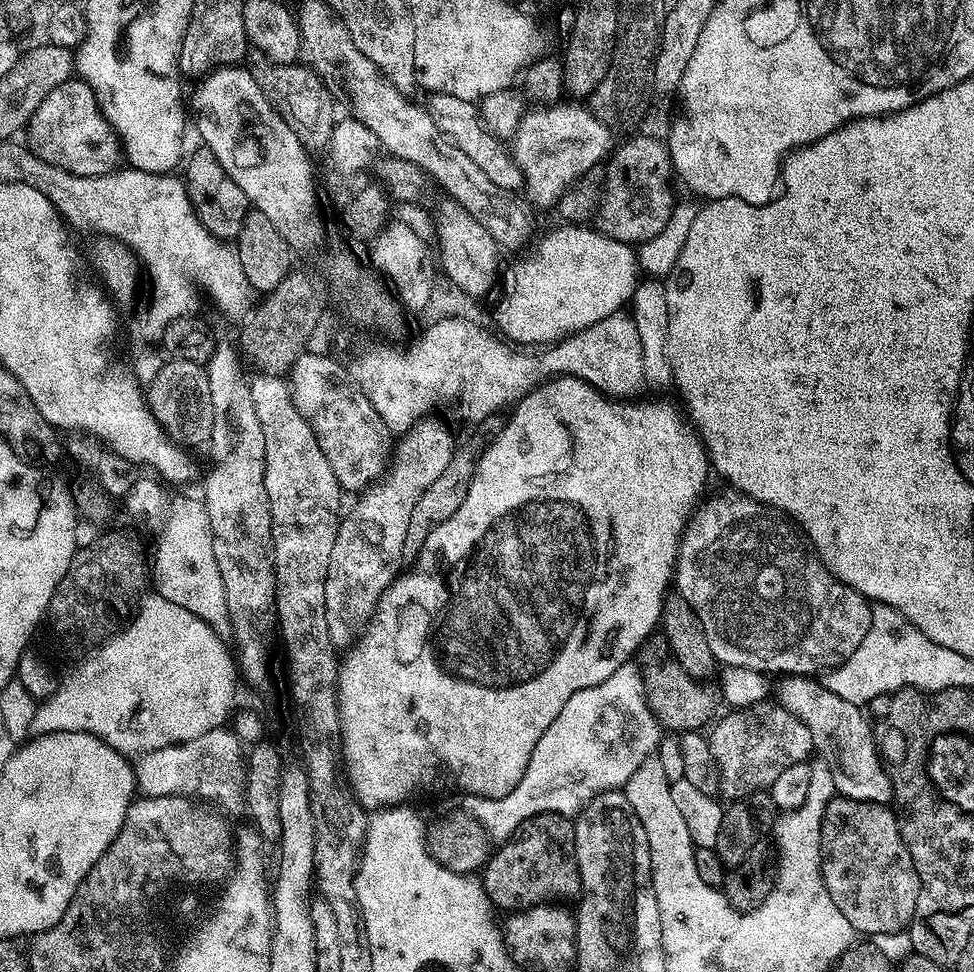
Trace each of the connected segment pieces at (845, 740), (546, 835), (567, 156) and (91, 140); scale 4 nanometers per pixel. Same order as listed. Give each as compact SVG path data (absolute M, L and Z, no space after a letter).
M792 678L780 688L779 704L804 723L812 735L813 749L819 759L832 769L834 786L839 795L851 800L868 800L871 804L887 805L893 799L892 779L880 759L880 750L874 728L868 725L861 705L838 698L821 683L811 684L808 678Z
M540 812L537 816L522 822L516 833L509 836L492 852L488 863L482 869L482 883L489 905L493 909L501 908L504 914L515 914L525 908L533 908L539 904L555 901L557 898L564 898L560 896L579 897L580 871L574 846L575 829L576 825L569 817L560 816L556 812Z
M564 103L529 107L510 141L512 156L524 175L526 193L536 204L555 205L561 192L591 168L603 165L614 148L613 129L607 128L583 103Z
M79 78L46 94L42 106L28 119L27 136L27 147L34 155L75 176L108 176L122 164L121 137L104 117L96 91Z

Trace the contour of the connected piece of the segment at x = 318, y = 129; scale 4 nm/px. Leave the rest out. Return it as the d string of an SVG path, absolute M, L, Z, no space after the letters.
M252 48L246 57L246 67L248 72L254 78L254 82L258 82L258 86L262 86L262 90L266 94L266 98L275 108L276 113L290 126L290 130L294 130L294 134L298 134L298 138L309 150L327 149L328 139L332 137L332 127L336 125L338 113L336 113L336 104L334 94L322 82L322 78L307 63L297 62L295 64L279 64L270 58L266 58L266 54L262 54L262 50Z

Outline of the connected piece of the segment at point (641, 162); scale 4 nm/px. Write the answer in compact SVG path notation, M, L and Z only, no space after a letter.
M636 136L619 148L620 145L611 153L606 164L598 224L605 236L623 244L639 246L661 233L678 203L678 196L672 189L672 159L667 143L652 136Z

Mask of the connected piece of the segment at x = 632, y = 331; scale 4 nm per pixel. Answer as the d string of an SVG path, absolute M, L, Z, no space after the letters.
M622 310L530 356L548 368L552 379L557 376L577 377L610 398L631 397L645 383L638 330L631 315Z

